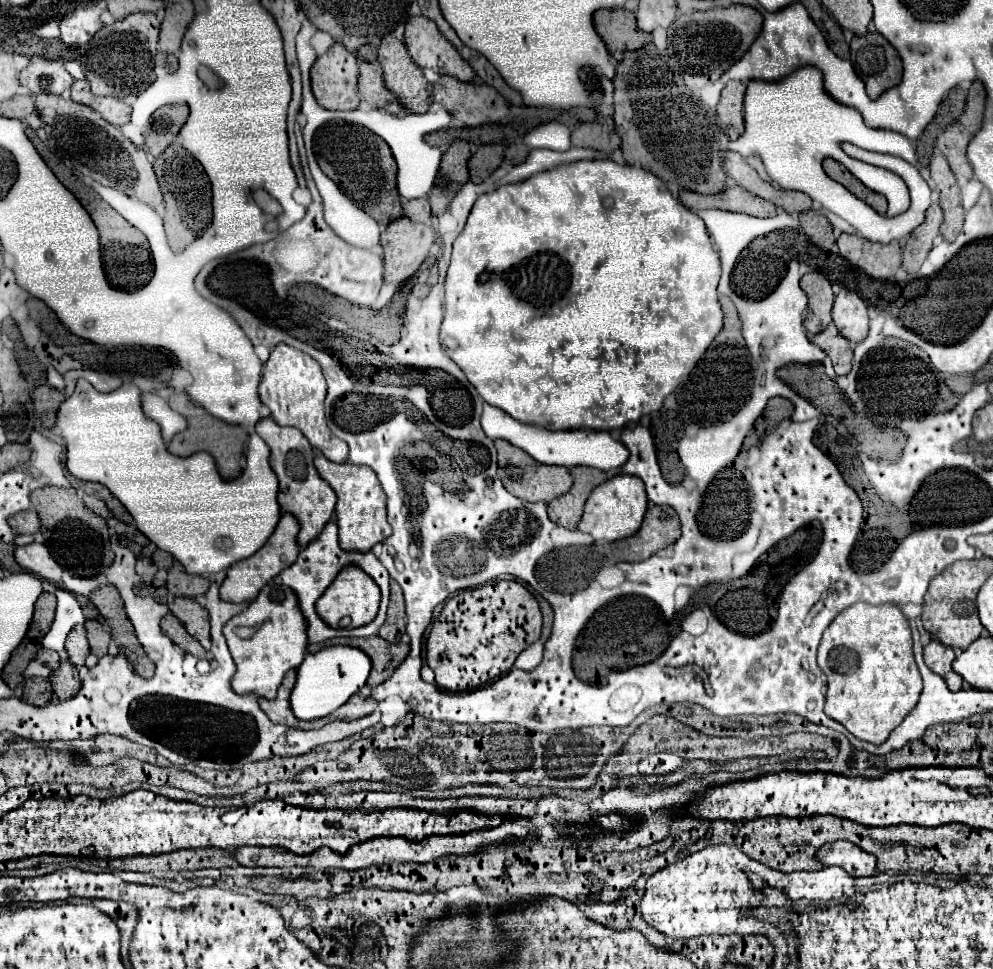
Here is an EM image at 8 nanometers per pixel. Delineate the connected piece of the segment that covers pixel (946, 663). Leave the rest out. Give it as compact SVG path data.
M932 640L928 646L924 646L924 662L926 666L940 674L950 690L962 688L962 676L952 670L952 660L956 658L954 650L950 646L944 646L940 640Z

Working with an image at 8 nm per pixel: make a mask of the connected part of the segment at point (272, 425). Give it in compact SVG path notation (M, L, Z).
M270 416L260 418L256 424L256 434L268 444L270 448L270 464L272 470L278 476L280 482L280 492L278 492L278 502L282 506L282 512L292 512L300 520L300 534L298 534L298 544L308 544L314 540L324 524L332 518L334 506L336 506L336 492L330 488L330 484L320 478L320 474L314 468L314 448L306 440L306 436L290 426L278 426Z

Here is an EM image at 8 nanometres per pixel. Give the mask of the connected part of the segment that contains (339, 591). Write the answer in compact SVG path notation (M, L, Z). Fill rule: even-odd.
M348 564L340 570L340 574L328 586L324 596L316 602L316 608L320 612L320 618L326 624L332 624L332 628L338 628L340 620L346 616L350 618L350 628L356 628L374 620L378 604L380 604L380 586L376 586L376 582L362 568L358 568L356 564Z

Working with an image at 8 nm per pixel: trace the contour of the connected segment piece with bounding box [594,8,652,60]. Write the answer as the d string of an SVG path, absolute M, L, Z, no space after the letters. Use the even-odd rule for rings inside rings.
M624 8L594 12L594 30L600 34L608 52L616 60L622 58L622 52L636 50L652 42L650 34L638 30L636 16Z

